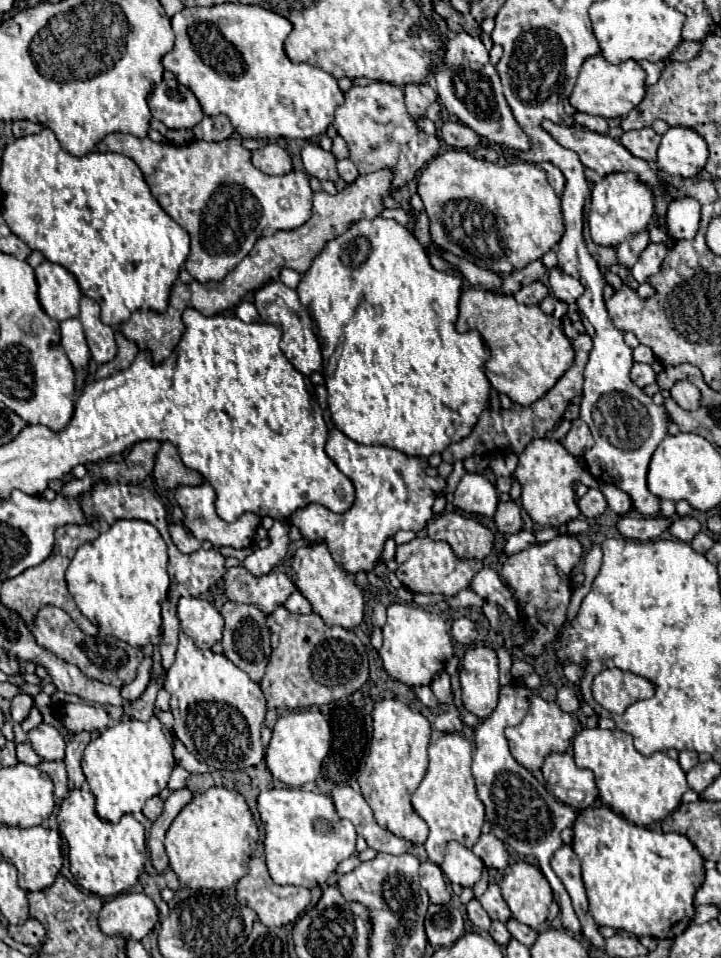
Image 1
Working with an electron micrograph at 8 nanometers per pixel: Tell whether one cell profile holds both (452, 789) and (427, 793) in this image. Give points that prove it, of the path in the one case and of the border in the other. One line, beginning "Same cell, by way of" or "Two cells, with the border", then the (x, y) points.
Same cell, by way of (439, 790)

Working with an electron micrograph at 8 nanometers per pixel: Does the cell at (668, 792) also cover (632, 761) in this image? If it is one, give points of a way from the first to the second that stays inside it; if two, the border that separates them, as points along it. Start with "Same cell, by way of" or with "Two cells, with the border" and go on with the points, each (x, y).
Same cell, by way of (667, 790)

